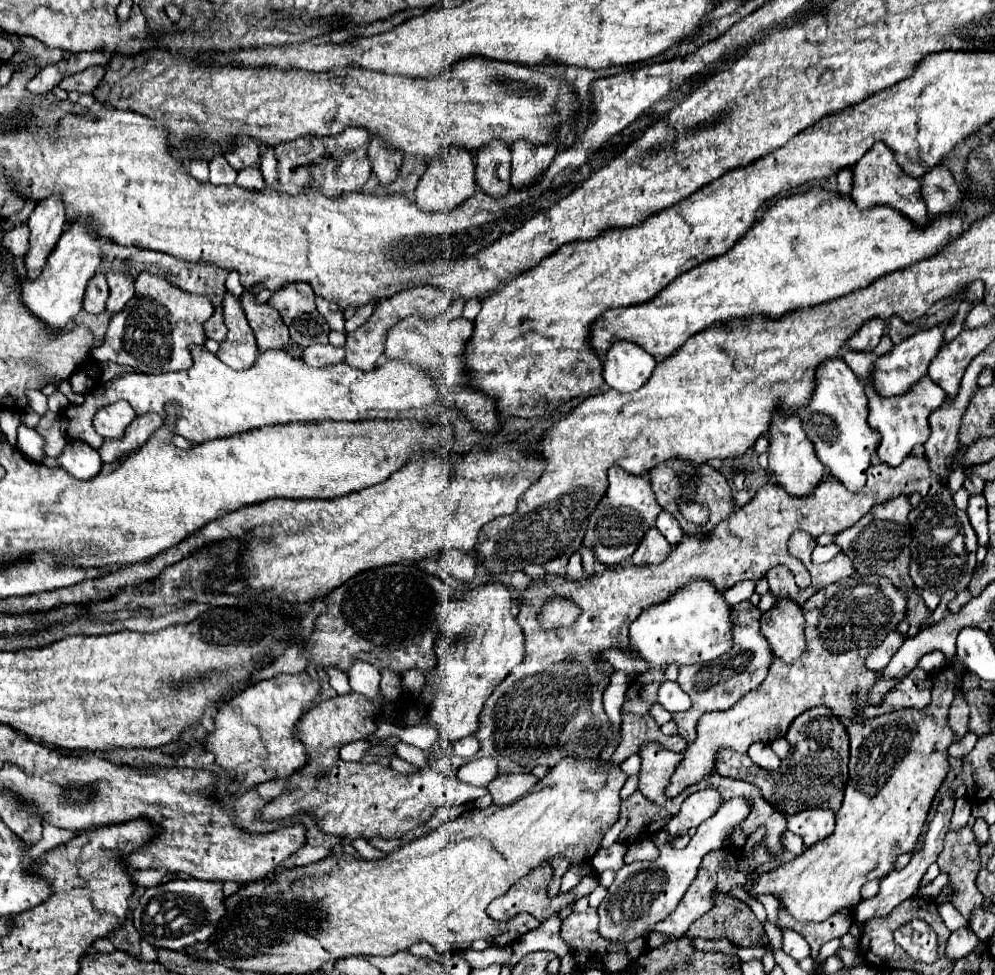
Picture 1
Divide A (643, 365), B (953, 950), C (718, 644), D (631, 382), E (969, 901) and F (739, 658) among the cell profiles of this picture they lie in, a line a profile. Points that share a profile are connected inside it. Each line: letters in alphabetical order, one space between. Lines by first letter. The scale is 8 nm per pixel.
A D
B
C
E
F

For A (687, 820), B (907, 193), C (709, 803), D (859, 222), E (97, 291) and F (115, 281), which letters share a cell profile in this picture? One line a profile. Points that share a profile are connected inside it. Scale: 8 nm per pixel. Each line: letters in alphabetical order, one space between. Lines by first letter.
A C
B
D
E
F

